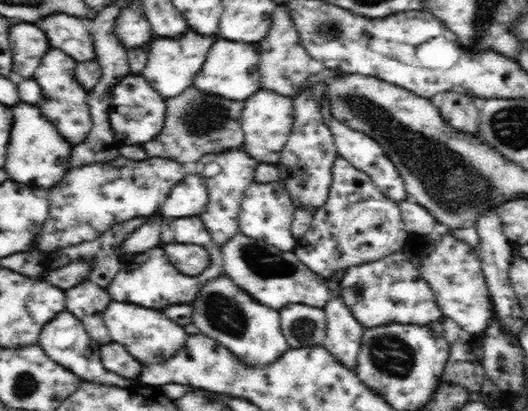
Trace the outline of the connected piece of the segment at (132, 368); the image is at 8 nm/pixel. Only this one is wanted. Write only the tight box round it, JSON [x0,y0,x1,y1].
[100,340,142,381]

